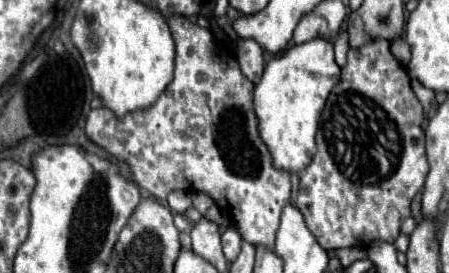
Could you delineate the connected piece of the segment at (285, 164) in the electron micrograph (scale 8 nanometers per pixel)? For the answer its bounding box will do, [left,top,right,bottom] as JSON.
[255,36,341,172]

